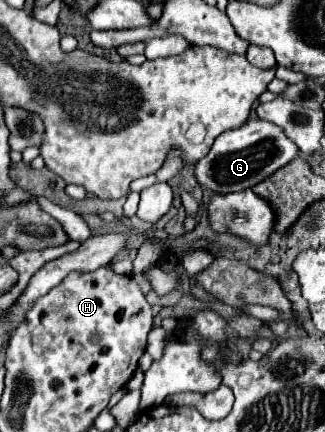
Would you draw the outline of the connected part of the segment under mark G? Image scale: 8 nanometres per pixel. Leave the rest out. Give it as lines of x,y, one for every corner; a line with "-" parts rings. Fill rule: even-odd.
251,118
239,128
231,128
223,132
211,152
195,164
195,180
213,192
225,194
225,192
241,192
247,188
253,188
255,184
263,182
267,176
271,176
275,170
279,170
283,164
291,162
297,156
297,148
283,130
271,122

